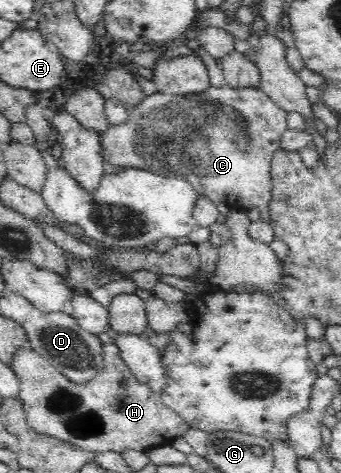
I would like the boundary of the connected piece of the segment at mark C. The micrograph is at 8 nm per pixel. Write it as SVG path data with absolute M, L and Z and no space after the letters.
M221 86L221 88L210 87L207 91L201 92L201 94L167 94L156 93L147 95L139 104L128 108L127 122L118 125L110 125L105 132L100 136L102 155L105 162L118 166L120 168L134 168L143 169L147 171L153 171L155 174L160 174L164 177L181 177L188 180L193 189L197 191L200 196L208 196L213 204L227 204L232 209L247 209L250 212L255 213L260 206L269 206L271 198L273 198L273 185L271 184L271 166L273 160L273 154L276 150L281 149L281 136L288 129L287 118L288 112L277 106L273 99L269 97L263 90L257 88L241 88L235 89L232 87Z

